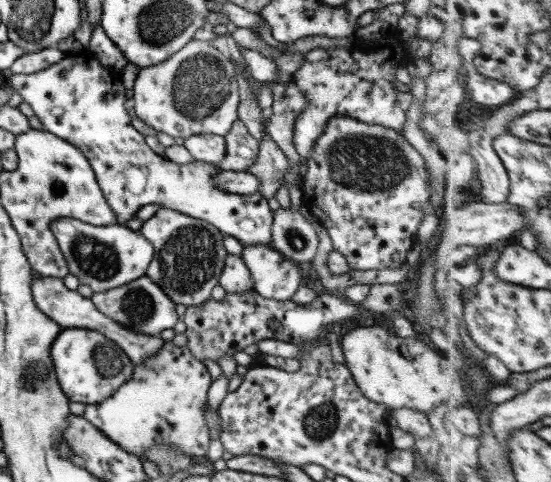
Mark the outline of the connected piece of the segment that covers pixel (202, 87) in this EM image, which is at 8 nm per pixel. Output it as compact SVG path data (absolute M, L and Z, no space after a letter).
M191 39L181 50L167 60L145 68L140 68L132 93L135 102L135 114L155 131L163 132L175 138L187 139L194 135L213 134L225 137L238 120L238 108L241 105L239 92L242 82L237 82L235 67L231 58L211 45L210 40Z

